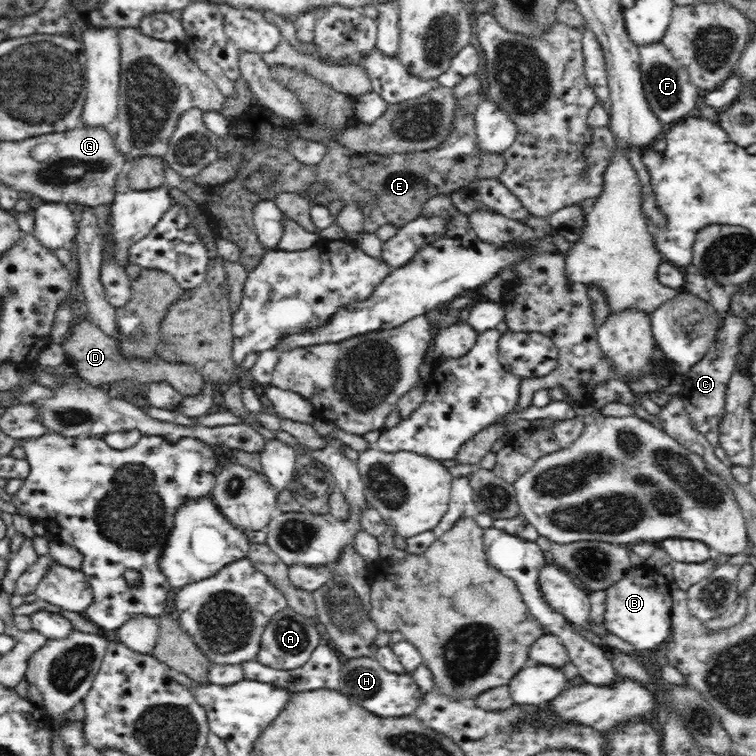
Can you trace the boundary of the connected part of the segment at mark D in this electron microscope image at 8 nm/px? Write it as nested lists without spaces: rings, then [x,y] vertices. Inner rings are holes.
[[[86,319],[75,324],[71,328],[71,335],[67,341],[61,345],[65,354],[73,360],[72,366],[93,385],[99,387],[103,384],[110,384],[122,380],[130,379],[136,383],[144,385],[154,385],[157,382],[167,382],[171,384],[182,396],[192,396],[204,388],[205,380],[197,367],[184,363],[171,363],[158,357],[142,359],[140,357],[124,357],[118,349],[118,344],[114,338],[104,334],[94,323]]]

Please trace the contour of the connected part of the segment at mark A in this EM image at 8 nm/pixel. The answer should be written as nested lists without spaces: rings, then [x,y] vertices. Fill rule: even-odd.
[[[290,607],[274,614],[261,636],[260,650],[257,654],[258,662],[275,670],[293,670],[306,664],[313,650],[320,645],[320,633],[316,629],[316,623],[294,612]]]

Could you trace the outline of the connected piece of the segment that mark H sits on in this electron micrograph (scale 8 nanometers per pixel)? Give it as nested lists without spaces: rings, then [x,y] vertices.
[[[354,658],[348,660],[342,666],[342,680],[340,688],[337,691],[343,693],[348,699],[353,700],[356,704],[364,706],[372,714],[384,718],[402,718],[412,716],[420,706],[420,702],[425,698],[425,694],[413,680],[410,673],[396,674],[385,670],[373,658]]]

